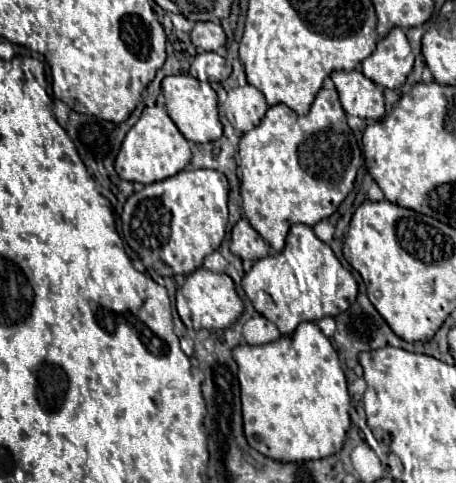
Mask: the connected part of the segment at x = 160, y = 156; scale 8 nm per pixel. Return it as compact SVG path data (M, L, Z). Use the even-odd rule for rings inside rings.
M152 105L142 111L142 117L126 133L120 153L116 157L116 173L126 181L148 185L148 183L172 177L182 169L186 169L186 165L190 163L190 157L192 157L190 145L174 125L170 115L166 113L166 109Z

